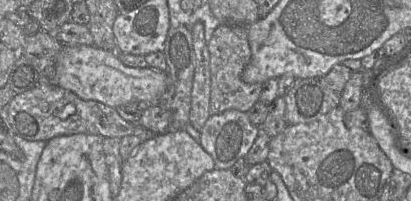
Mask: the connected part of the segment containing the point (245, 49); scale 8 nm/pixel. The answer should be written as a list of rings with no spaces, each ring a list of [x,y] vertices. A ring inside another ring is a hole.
[[[221,24],[208,42],[211,69],[211,115],[227,110],[248,112],[259,101],[263,84],[249,84],[242,80],[241,74],[251,60],[251,48],[247,36],[248,26]]]

